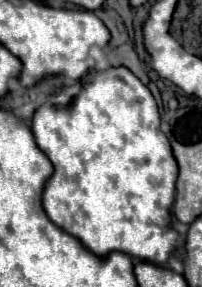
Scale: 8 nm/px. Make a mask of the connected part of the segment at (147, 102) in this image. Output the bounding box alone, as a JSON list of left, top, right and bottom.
[32,67,178,263]

